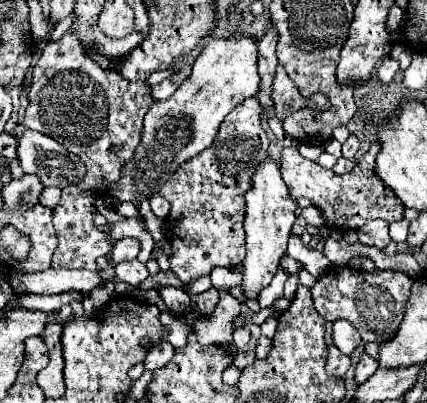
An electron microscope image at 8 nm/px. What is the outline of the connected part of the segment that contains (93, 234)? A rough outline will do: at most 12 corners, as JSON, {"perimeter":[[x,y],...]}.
{"perimeter":[[48,42],[22,126],[86,164],[54,208],[52,268],[96,270],[140,216],[96,228],[96,200],[140,144],[150,84]]}

